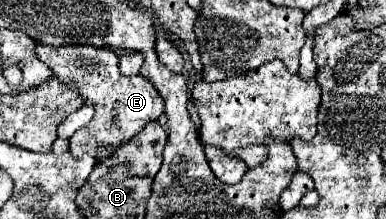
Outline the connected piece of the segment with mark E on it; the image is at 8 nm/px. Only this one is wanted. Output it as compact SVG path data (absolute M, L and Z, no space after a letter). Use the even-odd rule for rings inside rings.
M36 45L36 55L42 63L50 67L54 77L58 77L60 83L74 87L84 103L90 103L94 107L94 117L92 121L76 131L70 137L70 153L74 157L90 155L98 159L98 151L102 147L110 145L122 145L130 141L136 133L140 133L148 123L156 121L162 111L164 111L164 101L160 93L146 81L142 75L134 77L124 77L114 63L112 55L98 57L98 47L94 45L60 45L60 47L50 47L50 45ZM102 59L102 63L100 63ZM112 111L116 111L116 119L112 119Z

